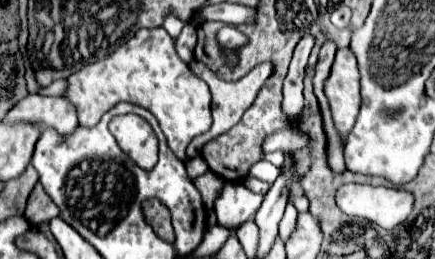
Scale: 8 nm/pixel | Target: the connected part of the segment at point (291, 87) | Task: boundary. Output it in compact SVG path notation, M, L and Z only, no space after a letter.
M305 34L294 49L294 57L290 63L288 77L286 77L282 101L282 107L288 119L296 119L302 113L302 107L304 107L304 97L302 97L304 83L302 81L304 81L304 71L306 71L306 63L308 63L312 47L314 47L314 37Z

